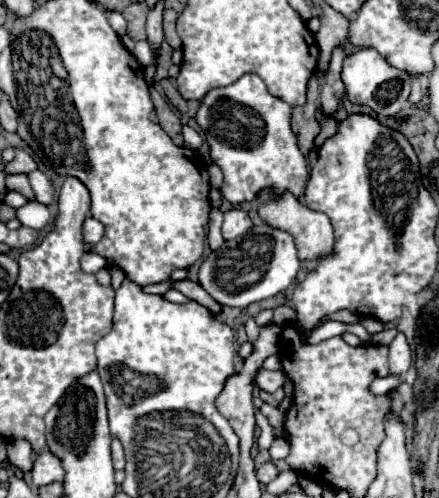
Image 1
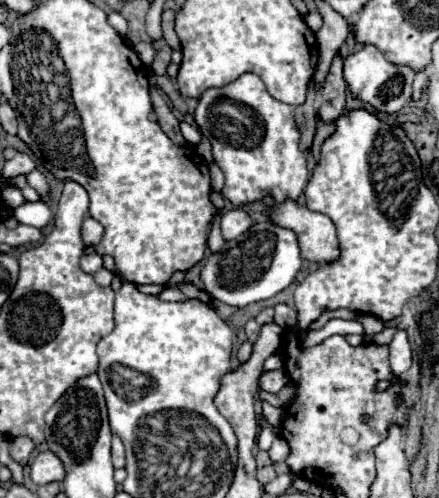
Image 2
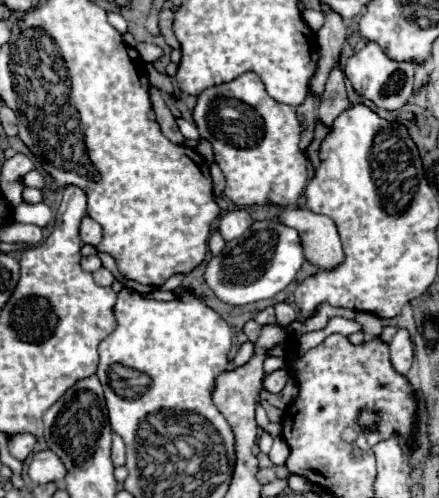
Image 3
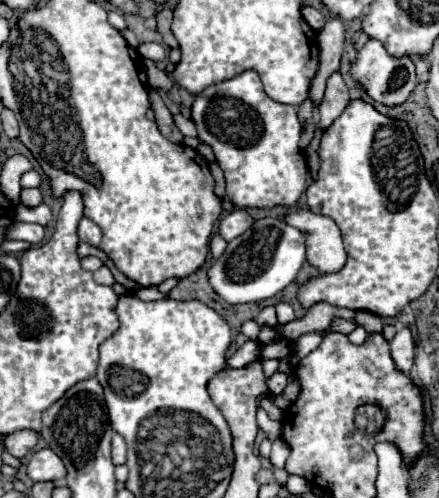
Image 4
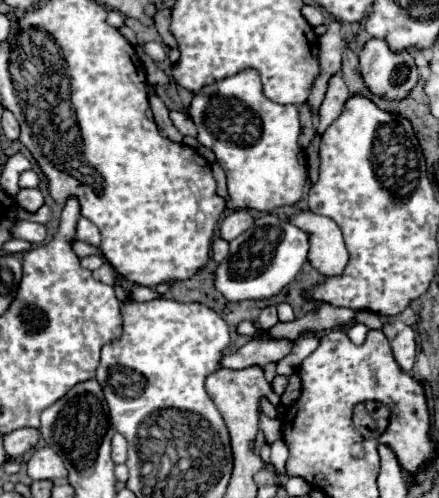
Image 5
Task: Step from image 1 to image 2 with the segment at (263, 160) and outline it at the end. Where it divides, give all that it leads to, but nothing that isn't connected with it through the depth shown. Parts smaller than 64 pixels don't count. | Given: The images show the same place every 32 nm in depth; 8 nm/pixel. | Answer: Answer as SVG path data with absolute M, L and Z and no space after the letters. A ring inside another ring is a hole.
M248 72L226 86L206 90L200 96L200 102L198 102L196 112L194 112L194 120L196 120L202 136L206 136L212 144L214 162L220 166L220 170L226 176L222 194L234 206L260 202L266 196L274 198L274 202L280 204L284 200L298 200L298 196L304 192L304 186L308 184L310 174L308 174L306 154L298 148L300 130L298 130L296 120L294 120L294 108L274 100L266 92L264 82L256 74Z

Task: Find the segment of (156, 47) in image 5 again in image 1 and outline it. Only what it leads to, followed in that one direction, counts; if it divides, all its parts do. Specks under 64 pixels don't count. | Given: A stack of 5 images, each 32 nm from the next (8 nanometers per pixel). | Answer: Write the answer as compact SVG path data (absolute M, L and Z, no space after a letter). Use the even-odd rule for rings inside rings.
M136 42L134 56L140 60L140 64L148 66L148 64L152 62L152 56L154 56L154 52L152 52L152 48L150 48L150 44L148 44L148 42Z

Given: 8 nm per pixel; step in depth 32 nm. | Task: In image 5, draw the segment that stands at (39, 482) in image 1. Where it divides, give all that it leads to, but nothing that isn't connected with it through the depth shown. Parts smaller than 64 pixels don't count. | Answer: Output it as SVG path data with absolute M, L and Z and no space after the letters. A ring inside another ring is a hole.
M42 446L28 460L28 476L32 480L62 480L68 472L62 458L50 446Z

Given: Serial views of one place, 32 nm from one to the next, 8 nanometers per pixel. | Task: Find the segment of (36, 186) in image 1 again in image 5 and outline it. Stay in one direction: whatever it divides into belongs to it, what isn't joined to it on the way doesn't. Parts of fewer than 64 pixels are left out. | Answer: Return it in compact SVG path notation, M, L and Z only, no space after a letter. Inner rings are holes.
M28 170L28 172L20 174L20 182L18 184L20 184L20 188L36 188L38 182L40 182L38 174L34 170Z

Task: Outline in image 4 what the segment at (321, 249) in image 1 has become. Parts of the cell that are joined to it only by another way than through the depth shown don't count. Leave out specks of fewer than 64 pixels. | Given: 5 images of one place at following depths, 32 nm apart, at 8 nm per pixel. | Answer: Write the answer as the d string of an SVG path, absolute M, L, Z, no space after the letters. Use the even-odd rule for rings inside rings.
M300 210L288 214L286 222L304 232L308 240L306 258L320 270L320 274L334 274L344 268L348 254L342 244L342 234L332 218L314 214L310 210Z

